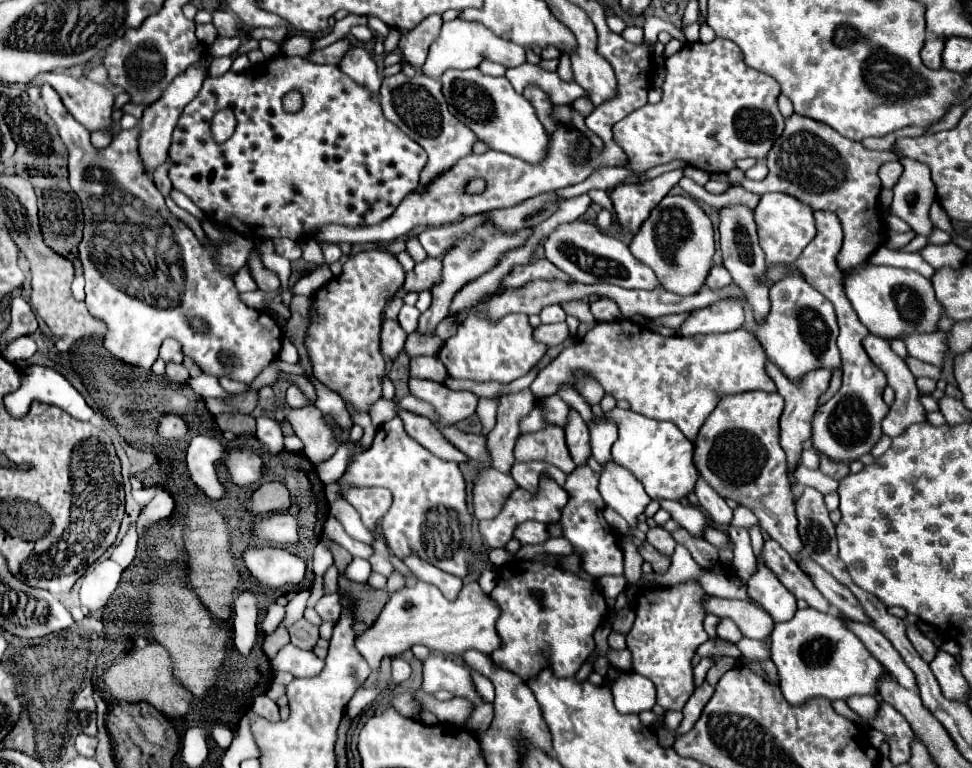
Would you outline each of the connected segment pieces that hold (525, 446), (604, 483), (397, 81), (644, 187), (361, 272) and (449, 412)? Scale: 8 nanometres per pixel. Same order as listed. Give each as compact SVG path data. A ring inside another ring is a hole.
M546 427L538 433L520 435L514 457L520 463L528 461L544 461L558 469L562 469L566 475L570 475L576 469L576 463L572 463L572 457L568 455L568 447L564 441L564 431L560 427Z
M614 461L604 467L598 489L604 503L620 513L630 527L638 525L636 517L642 515L646 505L650 503L650 497L646 495L640 481Z
M404 73L390 75L382 83L380 101L386 119L398 125L410 139L420 143L428 153L428 163L424 167L424 173L420 175L418 187L424 187L428 179L436 179L440 171L448 171L448 167L454 167L454 163L460 161L464 155L470 155L474 143L480 141L476 139L476 133L472 129L468 129L448 111L446 99L440 91L440 81L432 77L426 77L422 73L416 73L414 77L406 77Z
M674 169L638 185L616 187L610 193L610 199L614 203L618 223L626 231L638 233L650 211L668 195L668 191L682 179L682 175L684 169Z
M368 251L350 257L342 273L314 295L312 323L306 335L314 375L350 401L356 409L368 411L368 405L380 399L380 375L384 375L384 359L380 355L382 311L392 295L404 283L404 269L388 251Z
M414 377L409 379L408 391L416 399L422 399L434 407L440 427L450 427L470 417L478 403L478 397L470 391L453 391L442 383Z

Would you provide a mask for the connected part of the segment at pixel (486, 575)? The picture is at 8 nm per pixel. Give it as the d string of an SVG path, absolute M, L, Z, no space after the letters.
M485 570L478 579L478 584L486 594L490 594L496 586L496 576L493 570Z

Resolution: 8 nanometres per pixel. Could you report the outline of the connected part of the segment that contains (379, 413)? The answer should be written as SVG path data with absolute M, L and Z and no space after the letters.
M380 399L378 403L372 405L372 411L368 413L372 423L376 427L382 427L386 421L390 421L392 417L396 417L396 411L394 411L394 401L386 401L386 399Z

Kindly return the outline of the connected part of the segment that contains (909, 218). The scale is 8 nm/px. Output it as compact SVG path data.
M900 159L904 165L904 173L894 185L894 201L890 205L890 213L902 217L916 233L929 238L934 225L929 217L932 201L936 199L936 187L930 179L928 165Z

